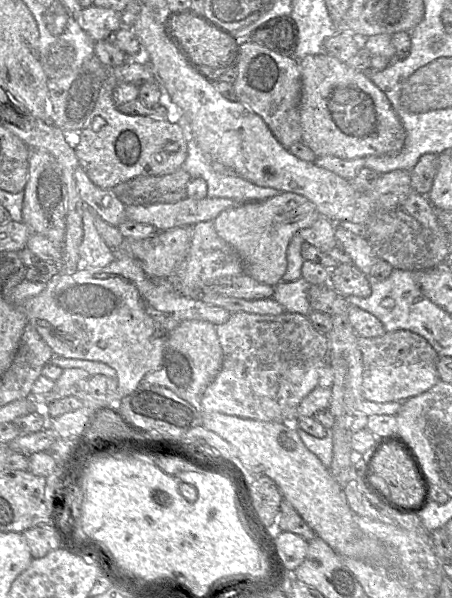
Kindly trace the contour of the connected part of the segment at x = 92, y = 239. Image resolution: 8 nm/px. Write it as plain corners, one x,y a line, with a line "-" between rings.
84,206
83,239
79,246
82,267
106,267
116,259
116,253
109,248
96,229
95,220
90,208

